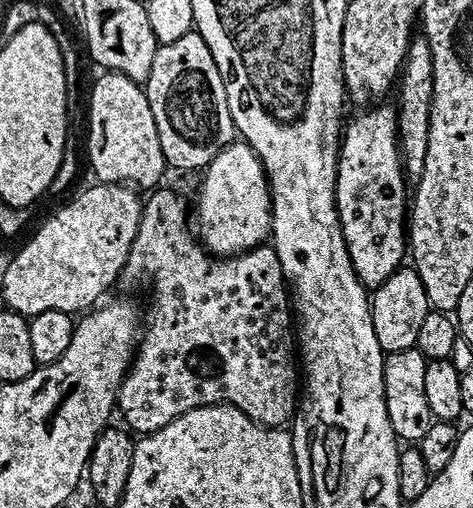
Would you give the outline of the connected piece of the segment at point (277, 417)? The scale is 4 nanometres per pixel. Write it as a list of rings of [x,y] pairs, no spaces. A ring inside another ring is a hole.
[[[160,186],[155,189],[151,193],[152,196],[149,198],[149,200],[145,199],[143,201],[141,210],[140,210],[140,225],[138,226],[138,230],[134,234],[134,242],[130,246],[130,250],[128,251],[128,257],[126,258],[126,262],[124,263],[124,270],[122,273],[123,279],[128,280],[136,280],[139,278],[140,275],[145,272],[146,275],[148,275],[148,280],[150,283],[152,283],[152,293],[148,296],[148,313],[143,313],[142,316],[142,324],[143,328],[142,331],[139,333],[138,336],[138,347],[135,349],[132,363],[128,366],[128,371],[124,377],[124,380],[120,383],[120,388],[116,392],[116,403],[115,407],[117,409],[120,408],[122,411],[124,411],[124,420],[123,423],[127,425],[129,429],[133,433],[136,434],[147,434],[149,432],[157,432],[158,430],[162,430],[167,426],[170,422],[174,422],[177,418],[179,418],[182,414],[186,414],[190,410],[194,410],[195,408],[207,408],[209,404],[230,404],[232,407],[237,408],[238,410],[242,410],[242,414],[246,414],[252,421],[254,421],[256,424],[263,424],[266,428],[278,428],[284,425],[287,425],[289,421],[293,419],[294,413],[297,411],[298,408],[298,384],[296,388],[296,376],[298,380],[298,364],[296,361],[296,364],[294,361],[292,361],[292,352],[294,356],[294,316],[293,313],[290,311],[290,292],[289,289],[286,287],[286,281],[284,278],[284,271],[282,270],[282,266],[278,262],[278,254],[275,252],[275,250],[270,246],[257,246],[254,248],[247,249],[243,252],[238,252],[235,254],[228,254],[225,255],[223,258],[213,258],[209,253],[206,251],[203,243],[195,235],[192,236],[190,233],[188,233],[188,212],[190,216],[190,208],[188,205],[188,208],[186,205],[183,204],[182,201],[180,201],[180,196],[176,192],[171,192],[170,189],[164,188],[165,186]]]

